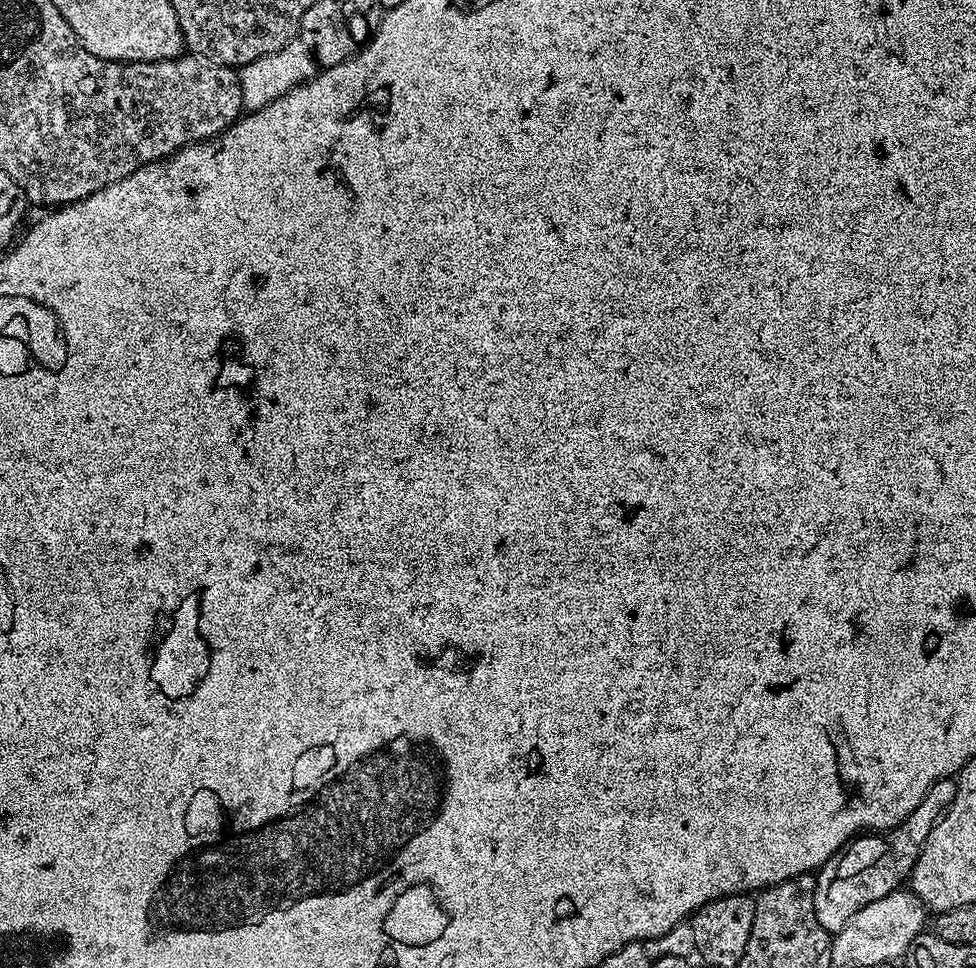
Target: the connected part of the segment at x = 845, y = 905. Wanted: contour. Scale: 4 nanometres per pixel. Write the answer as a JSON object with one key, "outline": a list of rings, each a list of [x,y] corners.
{"outline":[[[949,778],[934,782],[918,807],[897,828],[883,834],[860,834],[843,850],[829,858],[815,873],[814,914],[827,932],[835,934],[870,902],[886,898],[897,891],[900,884],[912,875],[912,867],[918,862],[918,854],[936,821],[947,812],[956,797],[956,780]]]}

